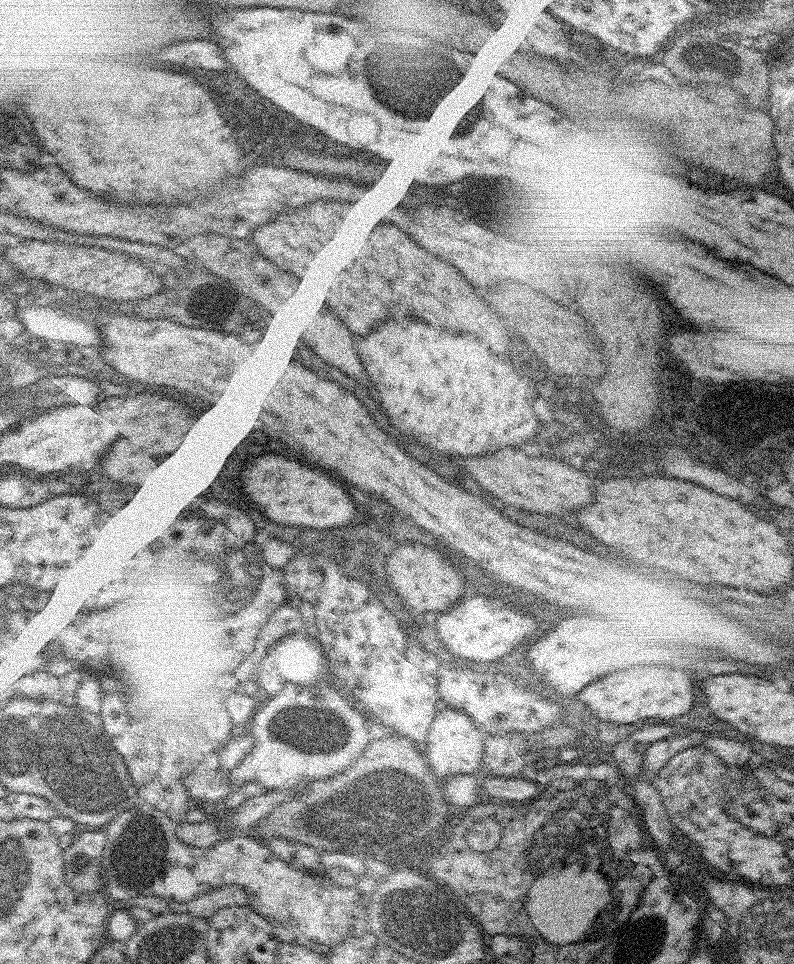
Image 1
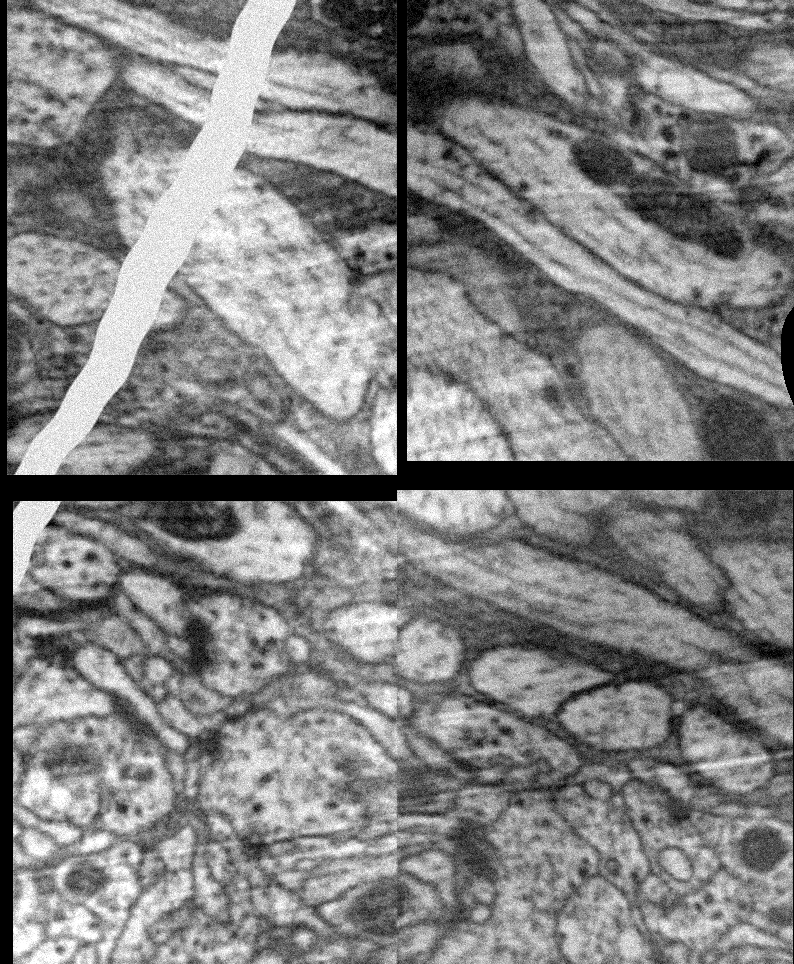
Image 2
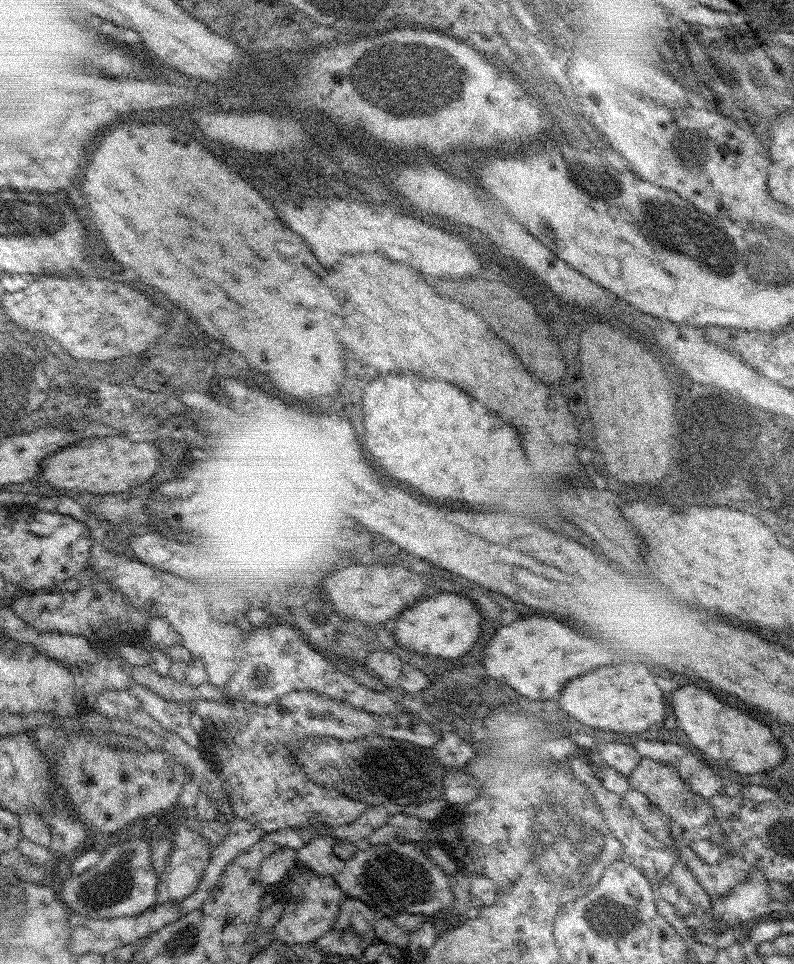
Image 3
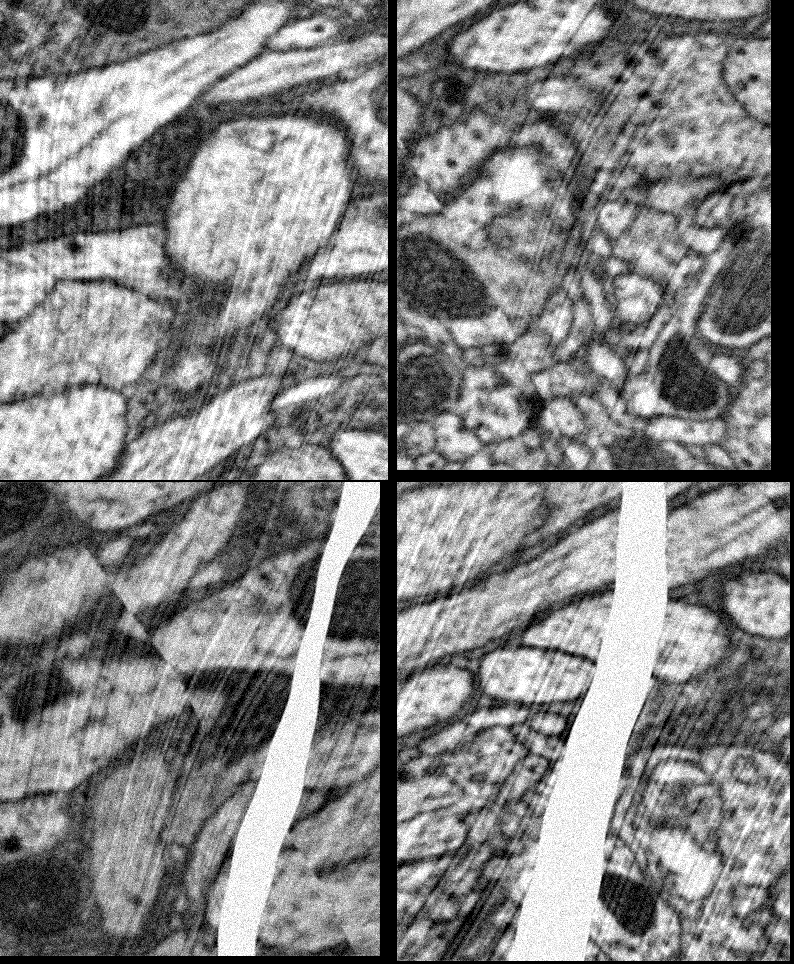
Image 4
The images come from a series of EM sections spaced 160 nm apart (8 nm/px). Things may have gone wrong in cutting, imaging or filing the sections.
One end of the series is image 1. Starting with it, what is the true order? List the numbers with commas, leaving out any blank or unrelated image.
1, 4, 3, 2

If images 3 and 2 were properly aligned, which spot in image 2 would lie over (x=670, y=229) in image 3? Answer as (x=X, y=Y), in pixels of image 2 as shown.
(x=681, y=218)

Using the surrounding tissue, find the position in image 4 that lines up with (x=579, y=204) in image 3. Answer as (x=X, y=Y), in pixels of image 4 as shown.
(x=161, y=667)

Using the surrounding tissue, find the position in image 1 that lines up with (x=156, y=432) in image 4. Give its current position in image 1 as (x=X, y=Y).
(x=323, y=394)

